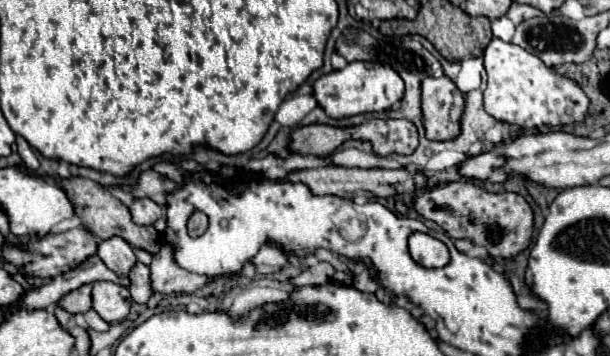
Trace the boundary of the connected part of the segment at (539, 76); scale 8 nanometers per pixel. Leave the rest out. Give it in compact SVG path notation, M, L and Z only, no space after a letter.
M494 38L484 50L484 66L488 72L488 86L484 90L484 110L502 122L518 124L524 130L544 126L580 124L590 110L590 98L578 82L548 68L538 56L526 52L516 44Z

